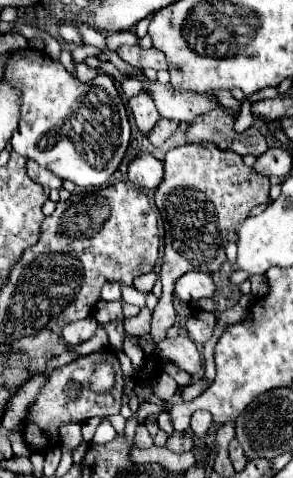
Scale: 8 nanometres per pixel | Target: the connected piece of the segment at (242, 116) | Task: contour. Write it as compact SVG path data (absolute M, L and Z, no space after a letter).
M244 101L241 104L241 110L239 116L234 124L234 130L237 133L242 133L249 127L251 127L254 118L251 115L250 108L251 108L251 103L248 101Z

